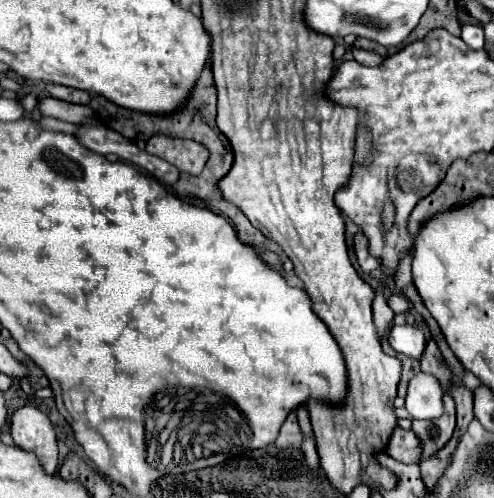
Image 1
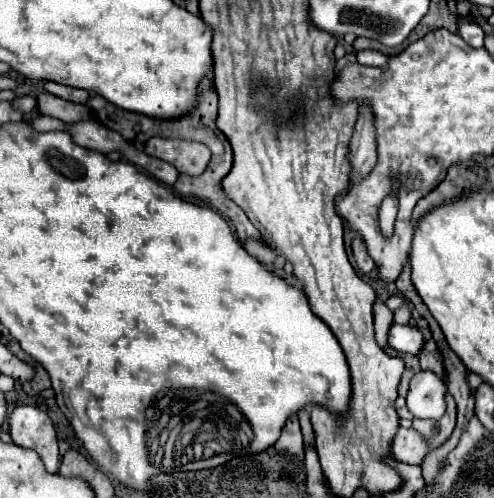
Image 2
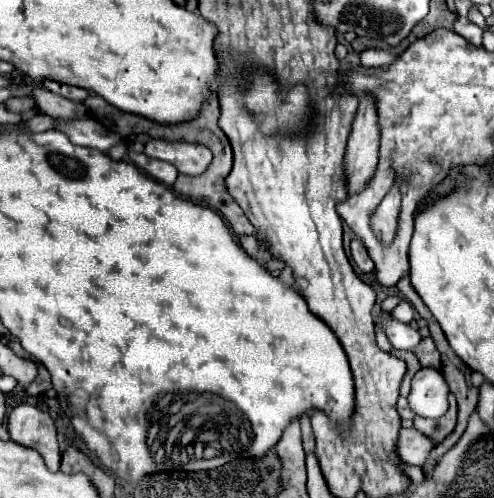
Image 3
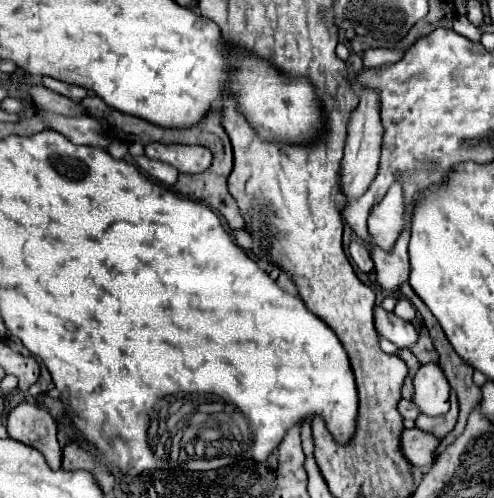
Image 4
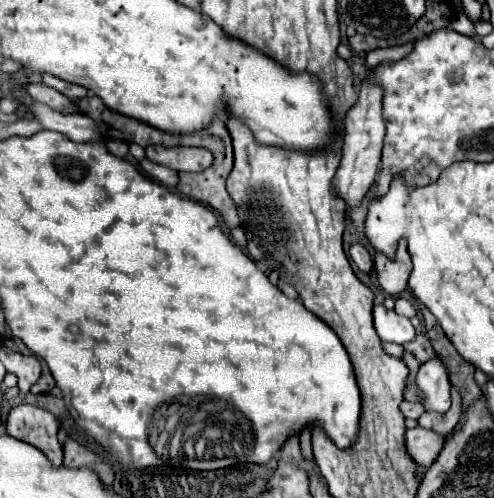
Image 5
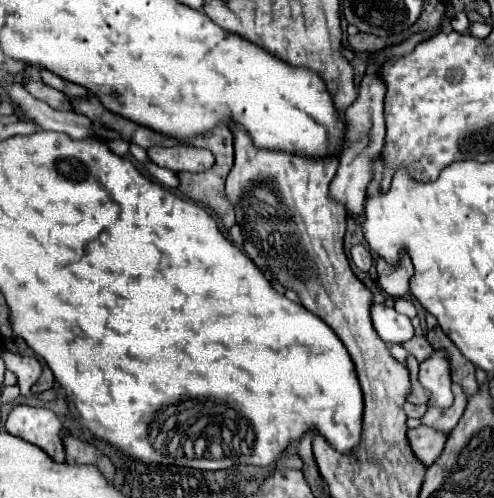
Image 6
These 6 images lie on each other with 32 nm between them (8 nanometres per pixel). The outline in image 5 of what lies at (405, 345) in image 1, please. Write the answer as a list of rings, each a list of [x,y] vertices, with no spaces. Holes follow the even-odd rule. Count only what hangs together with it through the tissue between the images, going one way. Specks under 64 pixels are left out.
[[[374,306],[372,318],[374,318],[374,328],[384,342],[394,342],[402,346],[414,340],[416,336],[412,322],[406,316],[396,314],[394,310],[386,310],[384,306]]]

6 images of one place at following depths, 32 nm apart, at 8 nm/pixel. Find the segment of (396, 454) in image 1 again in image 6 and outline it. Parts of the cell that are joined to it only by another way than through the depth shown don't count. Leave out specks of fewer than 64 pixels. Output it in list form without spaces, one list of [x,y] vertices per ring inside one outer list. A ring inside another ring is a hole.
[[[420,426],[416,430],[410,430],[408,438],[410,438],[410,446],[412,446],[414,454],[418,456],[418,460],[422,460],[422,464],[430,466],[444,450],[448,436],[442,432],[436,432],[434,428]]]

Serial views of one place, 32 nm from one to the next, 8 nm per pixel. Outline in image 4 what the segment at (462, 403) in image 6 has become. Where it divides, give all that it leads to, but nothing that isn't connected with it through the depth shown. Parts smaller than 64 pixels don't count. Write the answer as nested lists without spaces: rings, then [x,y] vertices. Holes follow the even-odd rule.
[[[454,390],[450,392],[450,404],[452,406],[444,416],[424,416],[424,414],[420,414],[416,418],[416,426],[426,430],[426,432],[432,432],[438,438],[444,438],[456,426],[456,420],[458,420],[458,396],[456,396]]]

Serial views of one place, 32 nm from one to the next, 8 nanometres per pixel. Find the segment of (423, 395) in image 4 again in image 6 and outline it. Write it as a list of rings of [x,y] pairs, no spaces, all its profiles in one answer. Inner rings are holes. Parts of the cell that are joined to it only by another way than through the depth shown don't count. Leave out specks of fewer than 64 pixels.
[[[434,350],[428,360],[420,362],[420,382],[426,390],[430,390],[432,404],[440,408],[448,408],[452,404],[452,378],[448,368],[448,356],[444,354],[444,350]]]

